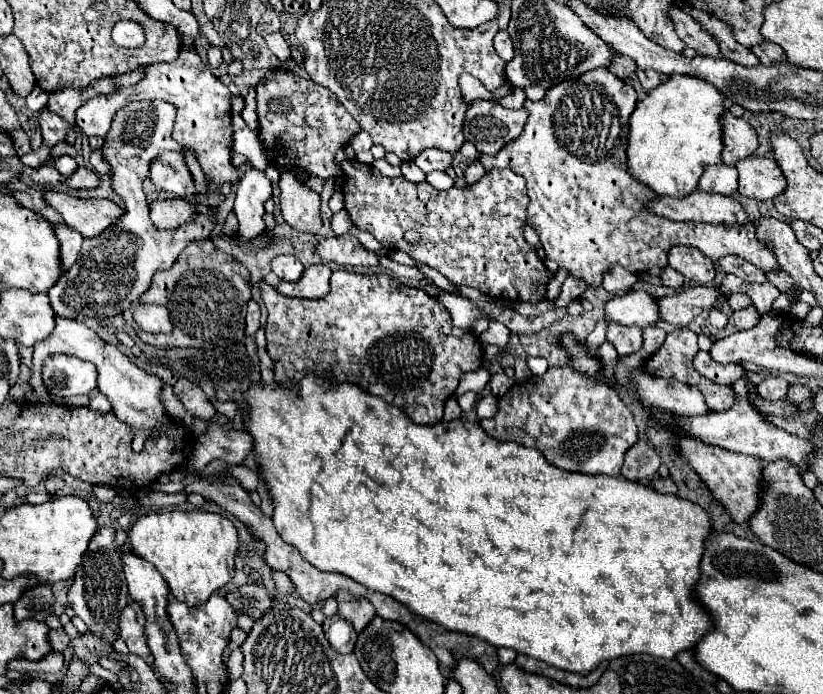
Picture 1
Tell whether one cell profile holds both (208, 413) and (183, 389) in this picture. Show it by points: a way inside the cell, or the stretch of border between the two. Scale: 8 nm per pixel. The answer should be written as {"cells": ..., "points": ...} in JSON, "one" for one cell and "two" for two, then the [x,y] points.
{"cells":"one","points":[[196,398]]}

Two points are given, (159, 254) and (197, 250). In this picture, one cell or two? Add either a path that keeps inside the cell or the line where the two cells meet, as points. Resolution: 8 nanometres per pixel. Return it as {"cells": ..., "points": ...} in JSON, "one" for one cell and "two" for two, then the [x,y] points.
{"cells":"two","points":[[145,291],[149,289],[152,277],[158,271],[165,271],[172,267],[174,261],[176,261],[186,245],[195,240],[208,238]]}

